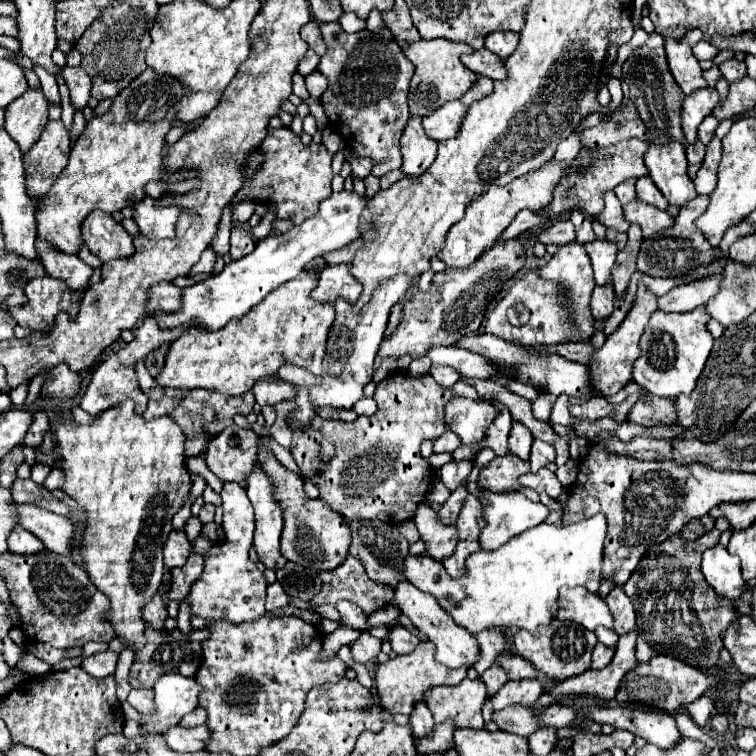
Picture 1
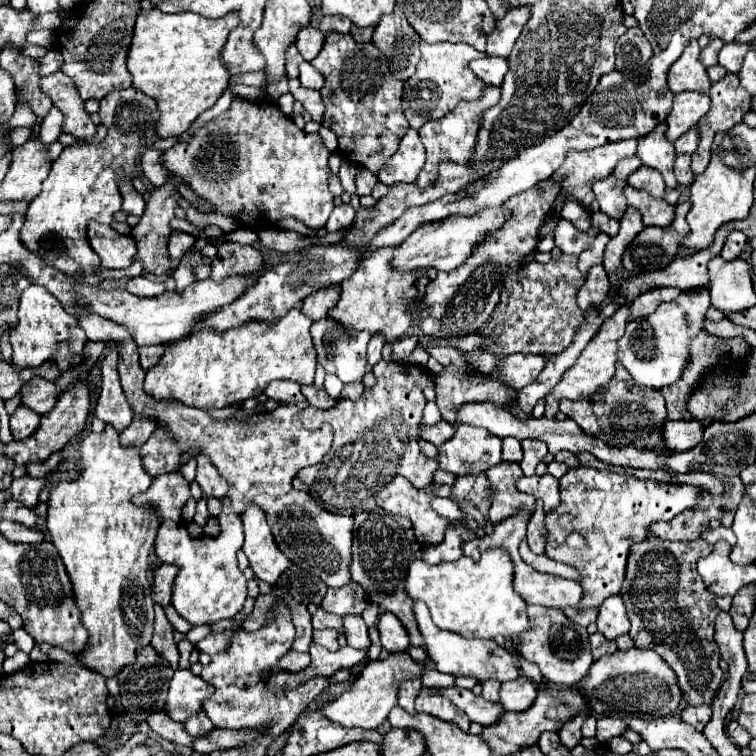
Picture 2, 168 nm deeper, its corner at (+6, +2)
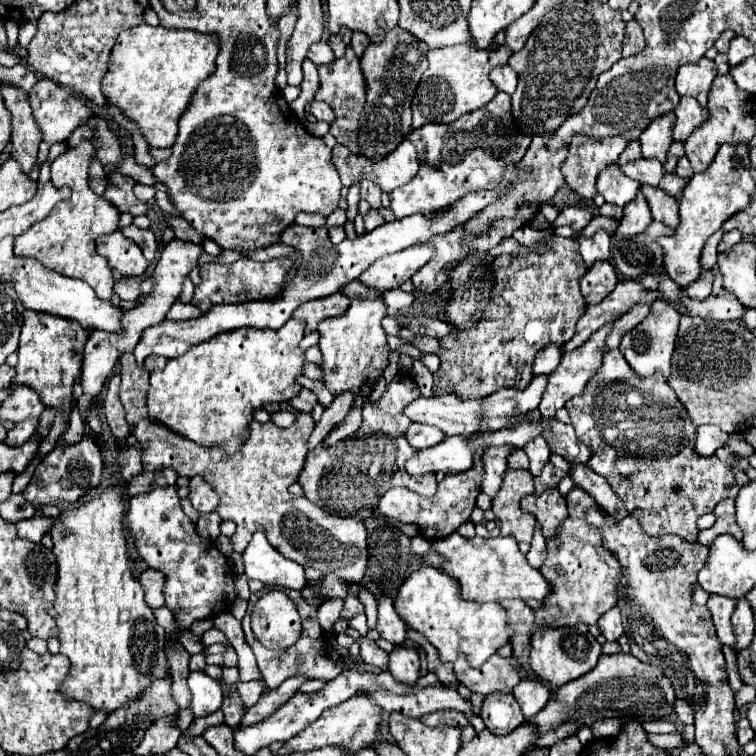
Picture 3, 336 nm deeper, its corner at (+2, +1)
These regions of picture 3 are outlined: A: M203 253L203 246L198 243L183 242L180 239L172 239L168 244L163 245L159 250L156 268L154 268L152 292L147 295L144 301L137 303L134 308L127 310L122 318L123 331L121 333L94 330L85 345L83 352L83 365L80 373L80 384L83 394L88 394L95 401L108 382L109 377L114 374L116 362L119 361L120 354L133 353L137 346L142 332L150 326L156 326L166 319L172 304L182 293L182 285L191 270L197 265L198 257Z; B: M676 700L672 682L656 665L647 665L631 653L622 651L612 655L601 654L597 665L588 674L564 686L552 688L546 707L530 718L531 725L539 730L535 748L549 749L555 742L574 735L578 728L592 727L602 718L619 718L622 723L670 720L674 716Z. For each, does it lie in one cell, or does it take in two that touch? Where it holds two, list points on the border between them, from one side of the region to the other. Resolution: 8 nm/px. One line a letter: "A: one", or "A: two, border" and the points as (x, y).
A: one
B: one

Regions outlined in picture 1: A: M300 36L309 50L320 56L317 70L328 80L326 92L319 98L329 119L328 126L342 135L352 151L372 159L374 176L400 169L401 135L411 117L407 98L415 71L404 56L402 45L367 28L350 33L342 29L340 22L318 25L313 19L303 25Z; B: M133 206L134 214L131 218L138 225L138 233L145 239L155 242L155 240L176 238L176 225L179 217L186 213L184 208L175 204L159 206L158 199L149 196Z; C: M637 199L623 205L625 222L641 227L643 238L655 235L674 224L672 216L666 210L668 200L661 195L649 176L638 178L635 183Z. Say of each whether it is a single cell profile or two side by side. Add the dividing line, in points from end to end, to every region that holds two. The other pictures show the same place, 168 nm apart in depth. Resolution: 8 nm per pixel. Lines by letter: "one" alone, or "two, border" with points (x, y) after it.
A: two, border (319, 25), (320, 36), (325, 46), (324, 53), (320, 56)
B: one
C: two, border (637, 198), (651, 204), (664, 211)

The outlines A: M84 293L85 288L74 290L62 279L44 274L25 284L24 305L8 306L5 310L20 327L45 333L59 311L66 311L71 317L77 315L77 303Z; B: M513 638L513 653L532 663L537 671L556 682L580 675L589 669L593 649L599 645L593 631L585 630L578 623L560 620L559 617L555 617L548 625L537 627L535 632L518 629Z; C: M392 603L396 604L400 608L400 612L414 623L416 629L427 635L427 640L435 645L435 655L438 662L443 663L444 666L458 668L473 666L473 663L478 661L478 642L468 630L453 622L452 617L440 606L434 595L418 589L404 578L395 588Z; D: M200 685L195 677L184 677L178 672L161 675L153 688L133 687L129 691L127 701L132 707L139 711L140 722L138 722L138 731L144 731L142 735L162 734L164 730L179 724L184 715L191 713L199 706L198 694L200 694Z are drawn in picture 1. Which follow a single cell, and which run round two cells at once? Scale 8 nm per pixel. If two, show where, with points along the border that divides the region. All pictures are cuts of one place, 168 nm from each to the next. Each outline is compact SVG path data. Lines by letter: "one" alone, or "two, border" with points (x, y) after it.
A: one
B: one
C: one
D: two, border (153, 688), (152, 710), (141, 714)

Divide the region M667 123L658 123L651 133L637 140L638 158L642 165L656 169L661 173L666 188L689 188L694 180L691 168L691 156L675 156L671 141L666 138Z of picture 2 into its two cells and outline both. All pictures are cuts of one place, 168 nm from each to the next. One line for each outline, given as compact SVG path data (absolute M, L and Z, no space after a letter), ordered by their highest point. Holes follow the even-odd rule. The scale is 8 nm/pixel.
M658 123L651 133L637 140L638 158L642 165L661 173L666 188L680 187L674 173L675 151L671 141L666 138L667 123Z
M690 155L675 156L674 173L680 188L689 188L695 177L691 168Z

